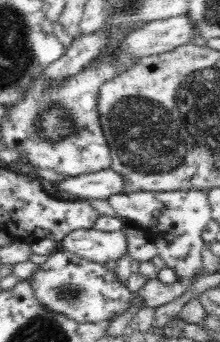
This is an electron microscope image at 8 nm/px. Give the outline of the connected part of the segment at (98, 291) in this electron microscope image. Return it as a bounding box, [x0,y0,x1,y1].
[32,250,133,323]

